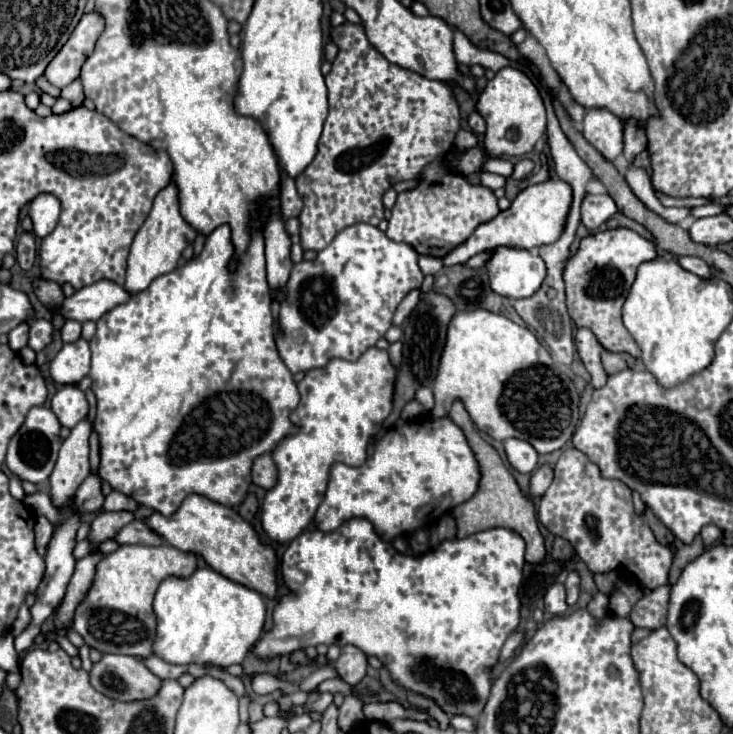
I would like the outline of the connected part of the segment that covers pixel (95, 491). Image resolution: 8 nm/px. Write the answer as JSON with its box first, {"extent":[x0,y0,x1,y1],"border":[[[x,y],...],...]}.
{"extent":[74,474,104,512],"border":[[[90,474],[78,488],[74,496],[76,508],[84,512],[98,512],[104,504],[104,494],[102,494],[102,478],[98,474]]]}

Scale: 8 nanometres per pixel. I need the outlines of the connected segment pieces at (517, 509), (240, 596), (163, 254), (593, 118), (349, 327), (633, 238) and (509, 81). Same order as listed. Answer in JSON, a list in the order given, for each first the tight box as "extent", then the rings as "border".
[{"extent":[448,402,546,564],"border":[[[454,402],[452,404],[452,410],[450,410],[448,418],[456,426],[462,428],[462,432],[464,432],[464,436],[466,436],[466,440],[468,440],[468,444],[470,444],[476,460],[478,460],[478,466],[480,466],[480,482],[478,482],[476,494],[470,500],[466,500],[466,502],[462,502],[462,504],[458,504],[456,508],[450,510],[452,518],[456,520],[456,528],[458,528],[456,536],[458,538],[466,538],[466,534],[474,534],[478,530],[488,530],[488,528],[494,528],[494,526],[512,528],[512,530],[516,530],[526,540],[526,560],[532,562],[532,564],[540,562],[544,558],[544,554],[546,554],[546,548],[544,548],[542,534],[538,530],[538,520],[536,520],[534,504],[526,496],[522,496],[516,480],[512,478],[512,474],[502,464],[498,452],[488,442],[484,442],[480,438],[478,430],[470,422],[470,416],[466,414],[462,402]]]},{"extent":[154,566,266,668],"border":[[[210,566],[198,568],[188,578],[166,578],[154,596],[156,640],[154,656],[170,664],[214,664],[228,668],[240,664],[250,646],[262,636],[266,606],[256,590],[224,578]]]},{"extent":[124,182,196,294],"border":[[[170,182],[164,190],[158,192],[152,212],[148,214],[146,222],[142,224],[142,228],[138,230],[138,234],[132,242],[124,288],[130,294],[138,294],[138,292],[146,290],[154,278],[172,272],[180,260],[182,250],[188,244],[192,244],[194,238],[196,238],[196,230],[182,218],[180,208],[178,208],[178,190],[176,190],[174,182]]]},{"extent":[582,108,622,160],"border":[[[588,108],[582,134],[606,160],[622,154],[622,122],[610,110]]]},{"extent":[276,224,424,374],"border":[[[352,224],[348,228],[344,228],[342,232],[336,234],[336,238],[324,248],[318,252],[316,260],[314,262],[302,262],[302,264],[294,264],[292,272],[290,272],[290,278],[286,282],[288,286],[288,292],[286,292],[286,286],[284,286],[284,300],[280,302],[280,314],[278,314],[278,328],[280,332],[276,332],[276,344],[278,344],[278,352],[280,352],[280,358],[284,360],[284,364],[290,368],[292,374],[296,372],[306,372],[306,370],[312,370],[312,368],[322,368],[326,366],[332,358],[344,358],[344,360],[358,360],[370,346],[374,346],[378,342],[378,338],[382,338],[386,334],[386,330],[392,326],[392,316],[396,312],[396,306],[402,302],[402,298],[410,292],[410,290],[418,290],[422,286],[422,280],[424,280],[424,274],[418,266],[418,252],[410,246],[410,244],[400,244],[400,242],[394,242],[390,240],[384,232],[380,232],[376,226],[370,226],[370,224]]]},{"extent":[566,228,658,358],"border":[[[614,228],[586,236],[580,242],[578,252],[566,262],[566,304],[576,326],[590,328],[598,342],[610,352],[628,352],[634,358],[640,356],[640,350],[622,324],[622,304],[628,290],[636,278],[636,270],[642,262],[654,260],[658,256],[654,242],[642,238],[634,230]]]},{"extent":[476,66,546,156],"border":[[[506,66],[500,72],[496,72],[496,76],[486,84],[484,92],[480,94],[476,110],[484,116],[488,124],[484,138],[488,156],[522,156],[526,152],[532,152],[536,142],[546,132],[544,100],[534,82],[518,68]]]}]

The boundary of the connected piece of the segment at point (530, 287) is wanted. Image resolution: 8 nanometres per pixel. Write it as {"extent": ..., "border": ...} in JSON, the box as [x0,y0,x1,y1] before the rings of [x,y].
{"extent":[486,246,546,300],"border":[[[500,246],[494,250],[498,250],[498,254],[486,264],[492,290],[514,300],[530,298],[546,278],[544,260],[522,248]]]}

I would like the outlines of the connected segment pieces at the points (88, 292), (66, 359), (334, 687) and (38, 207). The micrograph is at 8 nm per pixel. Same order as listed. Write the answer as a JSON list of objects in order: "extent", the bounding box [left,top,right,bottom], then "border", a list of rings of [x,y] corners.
[{"extent":[52,280,130,322],"border":[[[102,280],[76,290],[70,298],[64,298],[64,302],[52,312],[62,314],[66,320],[88,322],[98,320],[114,306],[128,302],[128,298],[130,294],[122,286],[110,280]]]},{"extent":[50,338,90,384],"border":[[[84,338],[64,344],[50,362],[50,374],[58,384],[78,384],[90,372],[90,346]]]},{"extent":[318,678,352,696],"border":[[[334,678],[334,680],[326,680],[318,686],[320,692],[340,692],[342,696],[350,696],[352,694],[352,688],[346,686],[346,682],[342,682],[340,678]]]},{"extent":[28,194,60,238],"border":[[[40,194],[30,202],[28,214],[34,222],[34,234],[38,238],[48,236],[56,224],[58,224],[58,214],[60,214],[60,202],[52,194]]]}]

